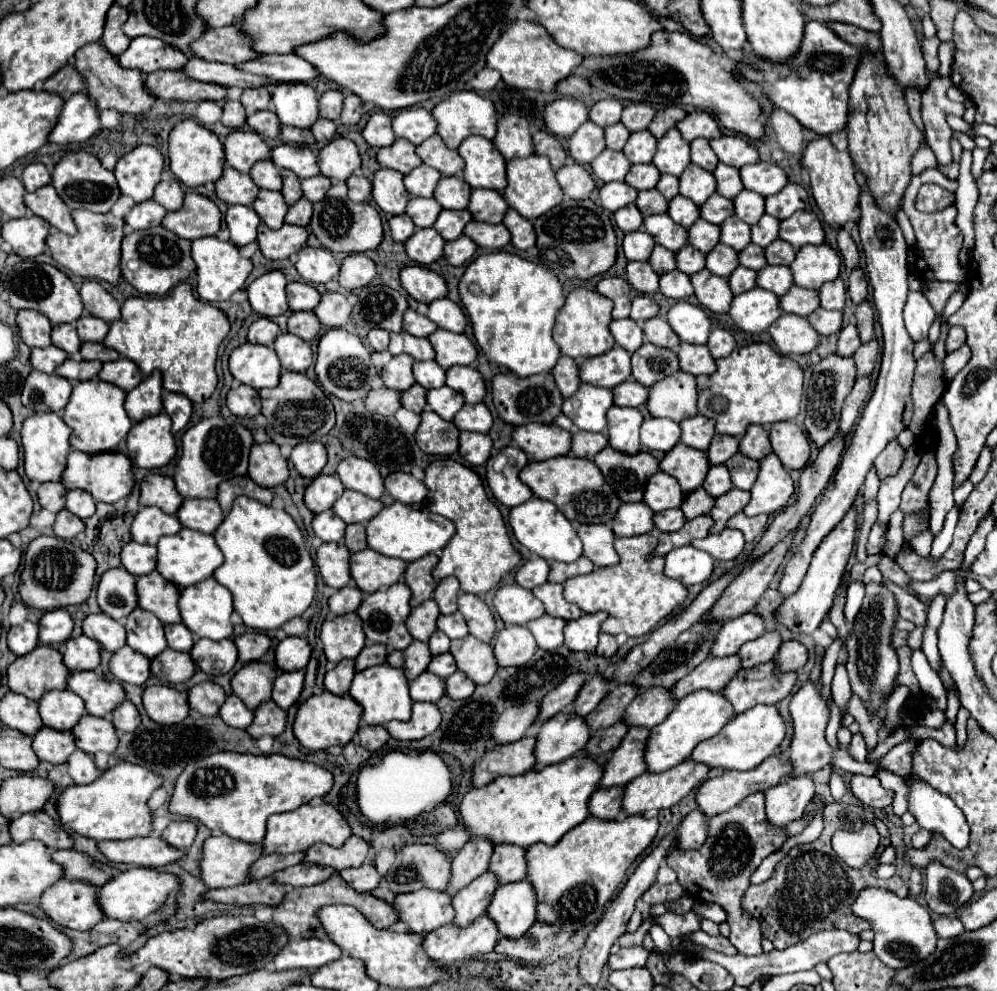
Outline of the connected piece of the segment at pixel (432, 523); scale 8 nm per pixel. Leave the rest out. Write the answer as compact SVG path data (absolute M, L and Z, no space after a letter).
M394 502L380 510L380 516L374 516L366 524L366 536L368 536L368 548L374 552L380 552L384 556L400 558L404 562L414 562L430 552L442 550L448 540L454 536L454 524L438 514L432 514L426 504L414 504L406 506L402 502Z

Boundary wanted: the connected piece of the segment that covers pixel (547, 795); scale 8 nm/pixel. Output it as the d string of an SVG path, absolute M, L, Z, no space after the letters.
M570 756L560 764L550 764L520 776L500 776L484 788L470 790L460 804L460 812L472 836L486 836L494 844L508 842L524 848L536 842L556 844L570 828L590 816L588 800L600 788L602 774L604 760Z

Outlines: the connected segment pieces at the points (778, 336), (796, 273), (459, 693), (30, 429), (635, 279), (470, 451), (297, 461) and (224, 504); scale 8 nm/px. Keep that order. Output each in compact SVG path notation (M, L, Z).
M782 314L768 332L780 354L806 354L818 344L818 332L796 314Z
M806 244L798 250L796 260L790 266L794 282L818 282L818 284L798 284L802 288L820 288L824 282L838 278L840 256L828 244L812 246Z
M454 672L446 678L446 696L452 700L468 698L474 692L474 688L476 684L464 672Z
M32 414L30 418L24 420L22 426L22 448L24 448L24 470L30 480L36 482L56 482L62 478L62 470L66 466L66 456L70 452L68 436L70 428L64 424L64 420L58 414Z
M628 262L626 266L628 282L642 294L652 294L658 290L658 274L650 268L648 262Z
M460 432L460 456L470 464L470 466L482 466L486 464L488 456L492 450L492 440L488 434L478 434L478 432Z
M302 442L292 448L290 460L300 476L314 478L326 464L326 448L322 442Z
M236 476L236 478L232 478L232 480L226 480L226 482L220 484L220 488L218 488L216 500L218 500L218 504L220 504L220 508L222 508L224 514L230 512L234 498L240 496L240 494L250 496L250 498L262 502L262 504L270 504L270 502L272 502L272 490L258 486L258 484L252 482L252 478L248 478L248 476Z

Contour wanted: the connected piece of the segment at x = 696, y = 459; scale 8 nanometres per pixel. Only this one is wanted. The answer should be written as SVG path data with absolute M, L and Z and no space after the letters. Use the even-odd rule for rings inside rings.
M678 442L662 460L660 470L674 476L682 488L682 492L692 492L702 486L706 472L710 468L710 462L706 458L706 452L690 448L682 442Z

